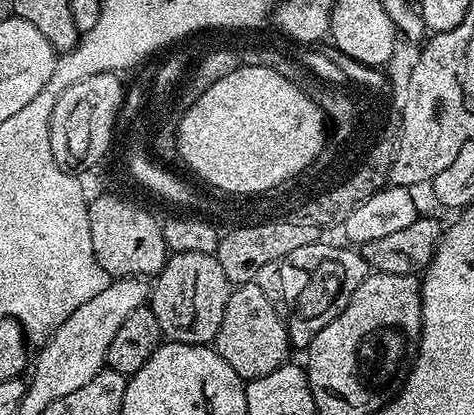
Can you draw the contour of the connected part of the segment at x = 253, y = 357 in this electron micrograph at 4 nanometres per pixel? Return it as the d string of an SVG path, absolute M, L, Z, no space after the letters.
M258 281L239 283L231 290L224 309L224 321L220 321L212 346L244 381L272 373L272 369L287 362L289 355L286 354L292 351L287 320L278 316L273 301Z

